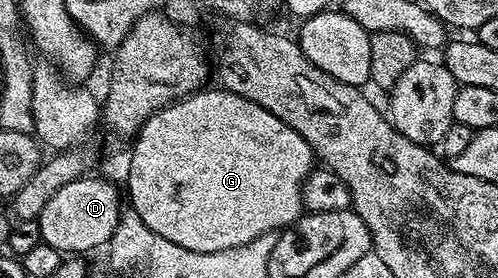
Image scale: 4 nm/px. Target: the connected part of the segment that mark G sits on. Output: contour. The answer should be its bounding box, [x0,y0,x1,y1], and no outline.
[126,87,314,253]

